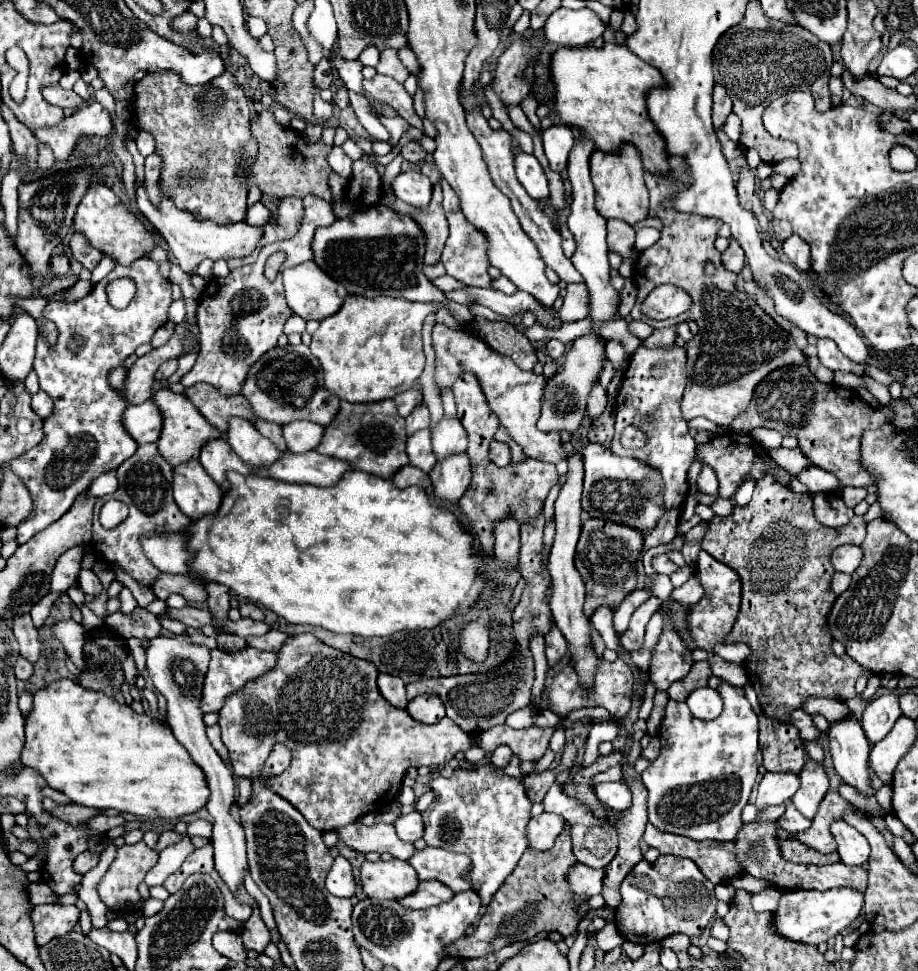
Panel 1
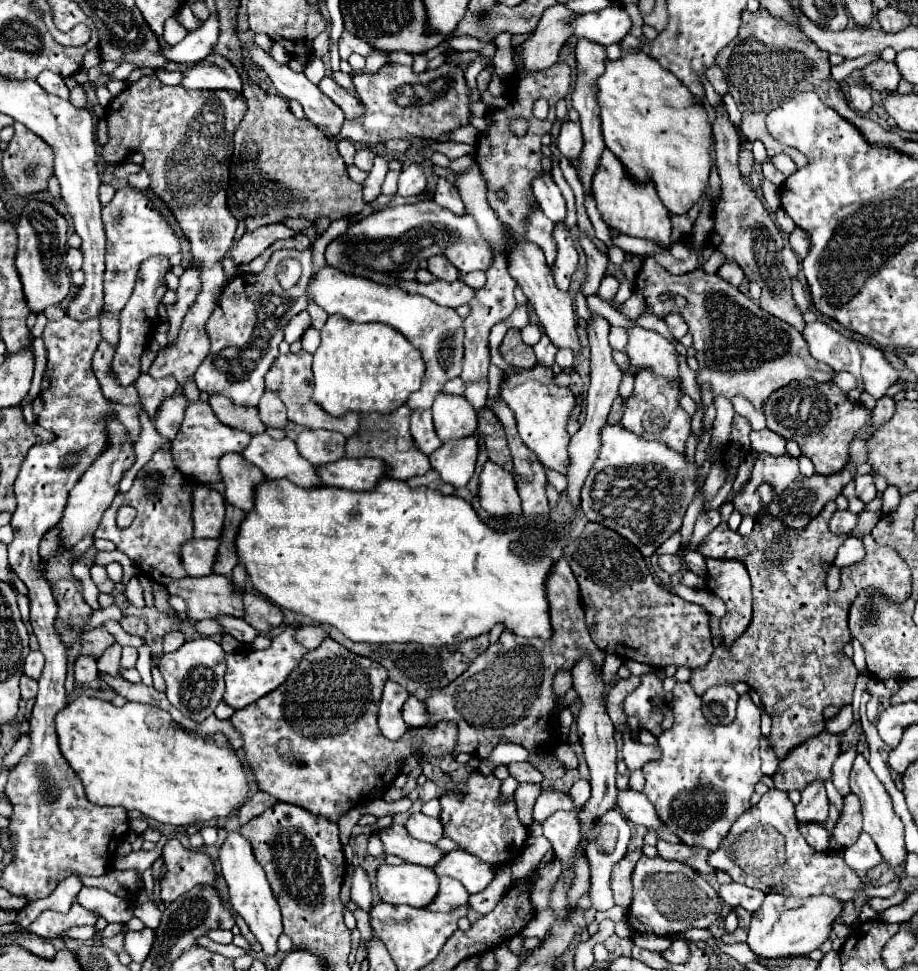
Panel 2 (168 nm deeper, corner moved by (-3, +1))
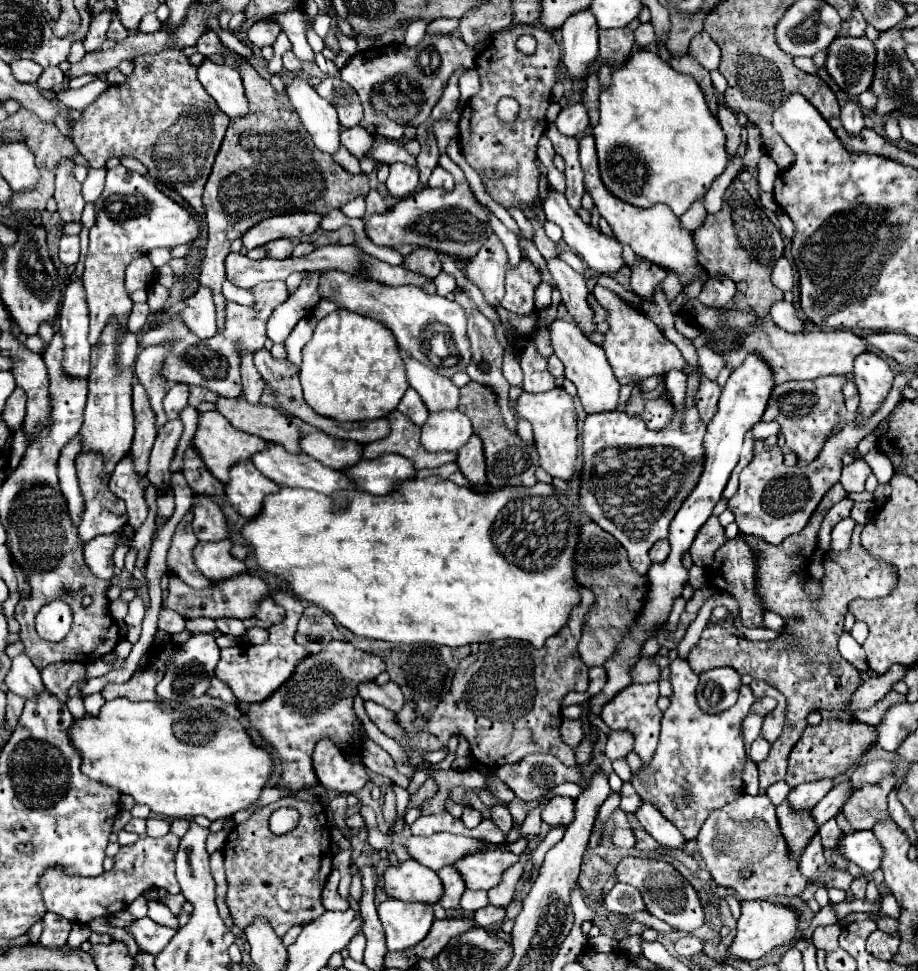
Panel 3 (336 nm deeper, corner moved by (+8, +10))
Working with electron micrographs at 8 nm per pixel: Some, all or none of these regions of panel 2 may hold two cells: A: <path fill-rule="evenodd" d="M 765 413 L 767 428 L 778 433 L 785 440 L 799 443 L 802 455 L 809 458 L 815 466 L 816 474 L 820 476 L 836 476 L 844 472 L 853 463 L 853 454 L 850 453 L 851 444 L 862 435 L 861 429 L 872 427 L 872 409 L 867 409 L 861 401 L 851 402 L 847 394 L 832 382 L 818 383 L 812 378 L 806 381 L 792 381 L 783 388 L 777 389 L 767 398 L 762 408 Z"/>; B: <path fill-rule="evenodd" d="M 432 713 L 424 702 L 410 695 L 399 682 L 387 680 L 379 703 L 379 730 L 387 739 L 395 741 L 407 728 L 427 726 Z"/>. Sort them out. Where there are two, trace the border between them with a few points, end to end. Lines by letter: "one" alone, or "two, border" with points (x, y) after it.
A: one
B: two, border (410, 695), (404, 701), (401, 711), (402, 720), (408, 727)

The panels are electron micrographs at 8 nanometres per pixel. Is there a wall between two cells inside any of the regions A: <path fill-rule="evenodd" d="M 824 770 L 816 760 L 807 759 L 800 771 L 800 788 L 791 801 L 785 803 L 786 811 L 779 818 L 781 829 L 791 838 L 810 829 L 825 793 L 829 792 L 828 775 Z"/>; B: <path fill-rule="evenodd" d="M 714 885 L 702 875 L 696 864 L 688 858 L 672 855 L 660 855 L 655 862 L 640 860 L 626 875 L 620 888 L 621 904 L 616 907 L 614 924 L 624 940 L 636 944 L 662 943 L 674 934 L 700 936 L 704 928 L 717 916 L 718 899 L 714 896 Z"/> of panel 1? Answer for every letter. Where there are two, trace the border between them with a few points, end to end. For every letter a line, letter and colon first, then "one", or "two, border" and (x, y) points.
A: two, border (791, 801), (800, 812), (811, 821)
B: one

